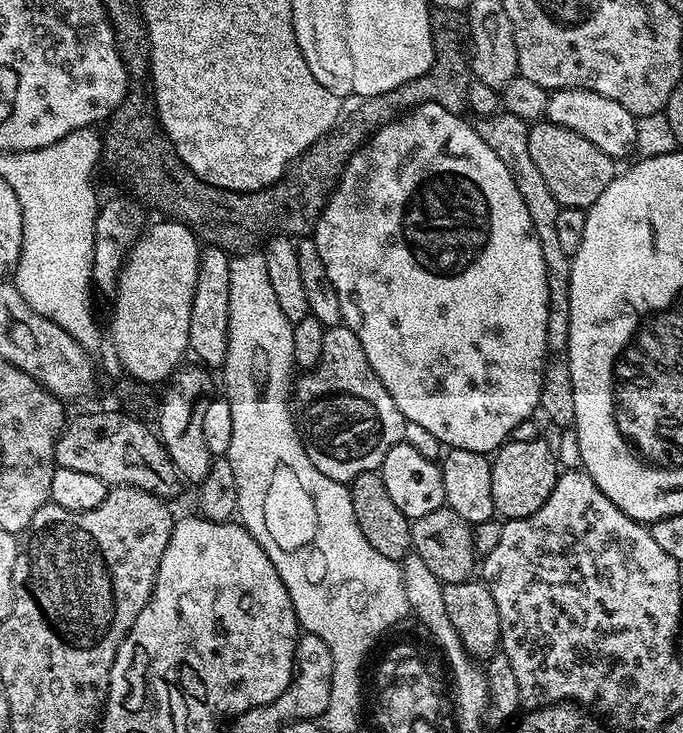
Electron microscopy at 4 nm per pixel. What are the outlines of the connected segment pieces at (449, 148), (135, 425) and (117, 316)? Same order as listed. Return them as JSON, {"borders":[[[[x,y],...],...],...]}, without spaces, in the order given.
{"borders":[[[[423,104],[373,132],[344,167],[332,197],[318,218],[314,239],[322,266],[326,266],[326,278],[334,282],[334,290],[338,293],[343,327],[358,334],[358,342],[362,342],[362,350],[366,350],[366,359],[370,366],[374,366],[374,374],[378,374],[382,386],[386,386],[394,398],[405,421],[409,425],[417,424],[422,431],[429,432],[448,448],[492,454],[511,437],[519,423],[530,420],[534,408],[540,404],[542,374],[550,356],[546,262],[542,258],[542,246],[534,234],[526,202],[522,202],[522,194],[518,194],[518,186],[514,186],[510,170],[506,170],[502,158],[498,158],[498,154],[482,142],[475,127],[467,124],[464,118],[450,110],[442,110],[440,104]]],[[[88,412],[65,423],[56,439],[57,465],[66,470],[78,470],[102,478],[109,486],[134,486],[155,496],[172,498],[182,477],[176,471],[160,437],[149,425],[130,418],[124,412]]],[[[167,218],[159,221],[161,224],[156,224],[149,227],[147,230],[140,233],[136,244],[128,251],[128,257],[124,259],[124,267],[120,270],[120,276],[116,280],[116,291],[114,299],[116,305],[112,308],[112,340],[116,343],[116,356],[120,359],[120,364],[125,368],[127,375],[134,380],[140,380],[143,384],[160,386],[171,377],[172,373],[181,367],[184,352],[189,351],[188,339],[190,338],[190,306],[194,306],[194,282],[198,282],[198,262],[200,261],[200,250],[202,247],[201,241],[196,239],[196,236],[186,226],[182,226],[176,220]]]]}

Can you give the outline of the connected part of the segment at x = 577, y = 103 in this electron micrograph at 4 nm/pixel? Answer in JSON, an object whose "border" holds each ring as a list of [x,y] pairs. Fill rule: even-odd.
{"border":[[[557,88],[548,97],[544,116],[547,123],[566,126],[566,130],[582,134],[582,138],[586,138],[586,142],[594,142],[594,146],[598,146],[602,154],[613,158],[633,155],[637,117],[632,116],[626,106],[614,102],[614,98],[602,98],[602,94],[581,88]]]}

